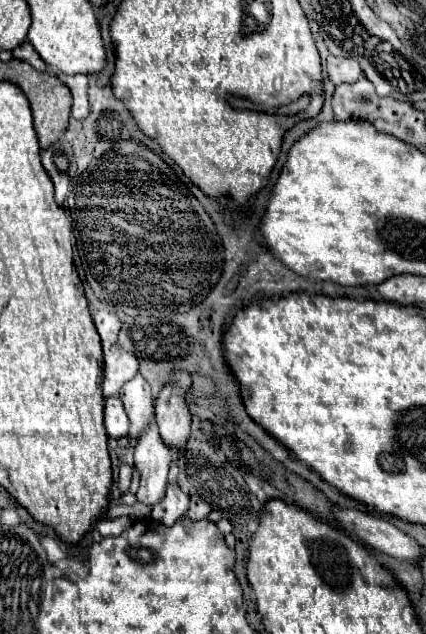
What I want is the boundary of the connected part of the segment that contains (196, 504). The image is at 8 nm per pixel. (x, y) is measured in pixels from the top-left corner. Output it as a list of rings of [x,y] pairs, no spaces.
[[[191,497],[191,509],[187,513],[189,519],[199,521],[199,519],[205,519],[209,513],[211,513],[211,507],[205,501],[201,501],[199,497]]]

